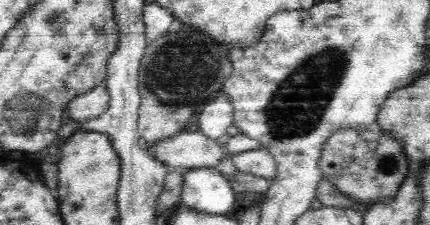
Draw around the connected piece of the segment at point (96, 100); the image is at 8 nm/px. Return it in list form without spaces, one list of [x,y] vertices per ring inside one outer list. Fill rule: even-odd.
[[[105,86],[92,88],[92,91],[78,96],[75,100],[67,105],[64,116],[66,122],[77,120],[83,123],[84,120],[90,120],[106,112],[110,102],[110,95]]]

